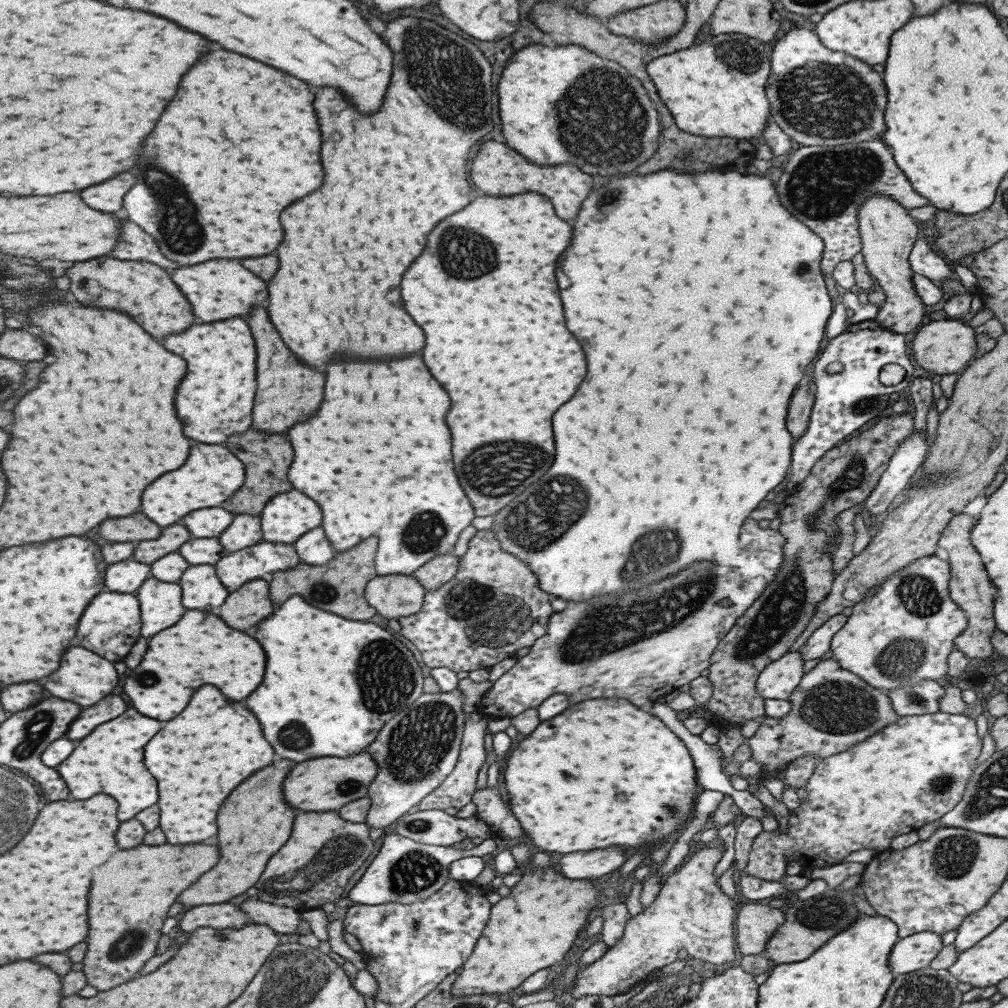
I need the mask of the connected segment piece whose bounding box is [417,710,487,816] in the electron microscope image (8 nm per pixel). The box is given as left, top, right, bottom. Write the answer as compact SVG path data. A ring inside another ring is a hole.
M478 710L471 712L470 718L465 722L458 763L446 780L417 805L419 811L435 809L456 816L456 813L464 808L464 806L471 803L474 791L476 791L478 774L487 758L486 748L484 747L486 728L487 718Z

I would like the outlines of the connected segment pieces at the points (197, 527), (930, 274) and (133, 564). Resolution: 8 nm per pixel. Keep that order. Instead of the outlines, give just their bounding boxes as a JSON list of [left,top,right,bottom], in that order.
[[179,506,233,538],[909,237,955,285],[106,558,151,594]]

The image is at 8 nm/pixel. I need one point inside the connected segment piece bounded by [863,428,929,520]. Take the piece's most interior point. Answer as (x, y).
(906, 462)

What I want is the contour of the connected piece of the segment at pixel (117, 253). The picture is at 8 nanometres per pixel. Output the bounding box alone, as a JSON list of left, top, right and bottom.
[110,215,181,272]

